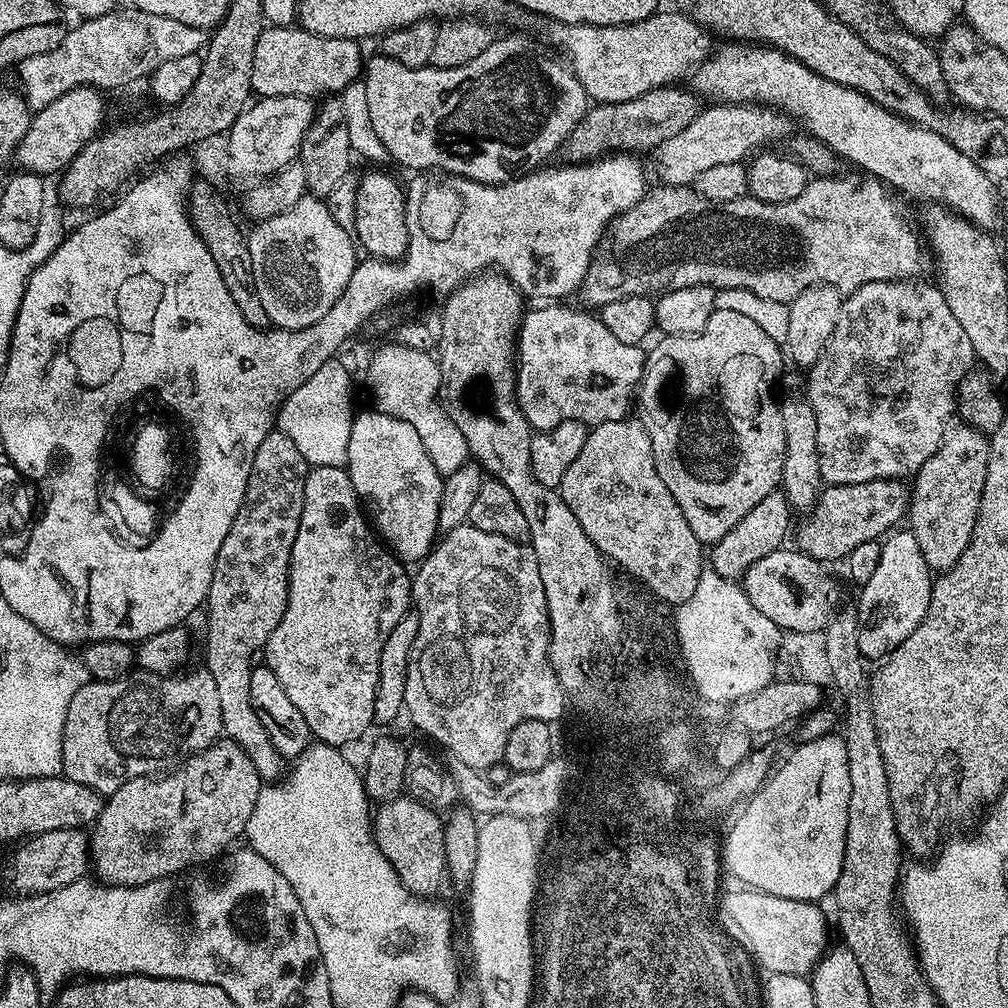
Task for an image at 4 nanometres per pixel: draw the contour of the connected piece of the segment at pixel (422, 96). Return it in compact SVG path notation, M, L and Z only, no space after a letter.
M504 36L501 38L493 39L490 46L486 46L486 50L482 50L482 54L478 54L478 58L473 58L471 62L466 62L466 66L454 66L453 68L411 68L410 66L402 66L402 62L394 62L394 58L389 56L381 56L379 54L369 55L366 60L366 75L363 77L364 85L366 86L366 103L370 110L370 122L374 125L374 134L378 134L379 141L382 142L382 146L386 146L389 157L393 161L397 160L404 168L416 168L412 170L435 170L437 172L449 172L451 176L465 176L470 178L474 182L482 182L483 184L507 184L508 181L516 179L517 176L527 173L529 170L535 170L545 163L544 160L547 156L552 156L561 151L564 147L564 141L568 139L569 134L574 130L574 126L578 126L578 122L588 113L590 107L590 101L586 90L582 86L582 82L572 72L571 67L565 66L563 63L559 64L556 60L551 60L548 56L543 56L538 49L532 45L532 40L528 36Z

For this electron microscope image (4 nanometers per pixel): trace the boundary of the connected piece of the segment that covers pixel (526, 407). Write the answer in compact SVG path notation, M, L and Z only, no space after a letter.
M548 302L543 306L536 306L533 310L525 311L524 319L520 322L520 331L518 333L518 371L516 374L516 402L520 412L528 420L528 425L536 432L548 432L554 426L558 426L567 420L577 420L586 426L595 426L602 422L614 422L615 420L625 419L629 415L628 407L633 407L634 397L637 395L640 387L640 381L644 379L644 361L646 352L641 345L627 344L621 342L620 339L614 338L614 334L610 334L610 330L606 330L606 326L600 321L599 315L593 314L591 311L580 308L567 308L564 302Z

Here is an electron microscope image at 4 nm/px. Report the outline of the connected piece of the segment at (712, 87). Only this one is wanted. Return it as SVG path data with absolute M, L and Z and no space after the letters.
M728 42L725 48L717 47L712 55L691 73L691 87L701 97L712 102L726 104L763 104L770 108L792 115L795 119L802 118L809 133L827 144L841 161L849 160L859 171L876 176L883 180L889 188L897 193L921 196L924 202L943 204L965 216L972 224L985 230L996 230L1000 224L1000 192L997 181L981 170L977 164L970 162L966 154L954 150L942 134L934 134L934 130L924 128L920 124L910 122L890 110L886 110L858 90L850 86L842 86L832 82L830 78L819 76L802 62L771 46L747 48L744 42Z

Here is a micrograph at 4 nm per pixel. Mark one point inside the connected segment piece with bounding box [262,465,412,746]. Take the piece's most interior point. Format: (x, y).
(346, 591)

